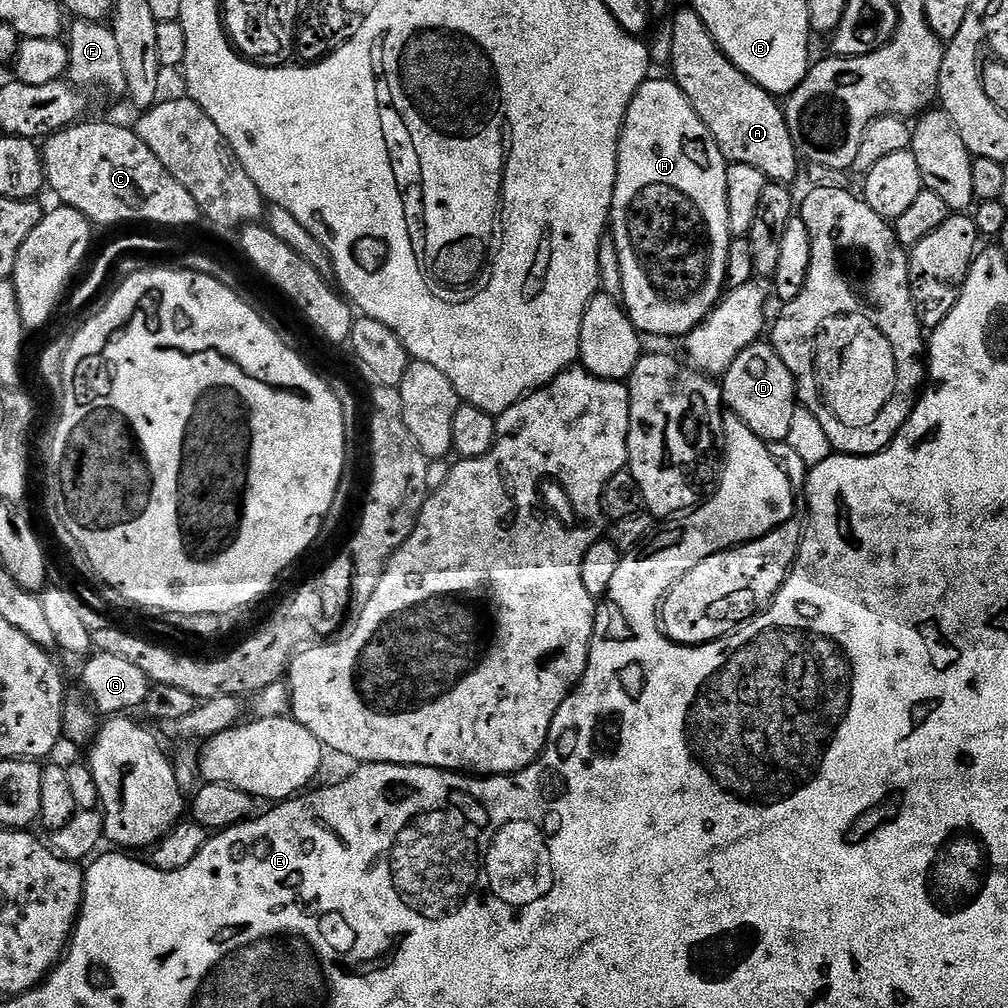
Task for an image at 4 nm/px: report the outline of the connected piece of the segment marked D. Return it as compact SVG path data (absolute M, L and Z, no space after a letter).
M771 343L752 344L746 350L742 350L742 354L738 354L738 358L734 358L730 370L722 377L722 400L729 413L737 415L754 434L760 436L764 441L787 441L790 434L790 422L794 419L794 410L798 407L796 383L790 370L786 370L786 362L782 362L782 358L778 358Z

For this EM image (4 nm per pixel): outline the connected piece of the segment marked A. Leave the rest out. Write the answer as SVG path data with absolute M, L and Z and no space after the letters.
M681 6L670 18L670 23L673 28L671 79L676 81L682 94L686 94L706 130L710 130L724 159L762 170L762 174L773 184L791 185L802 160L790 138L784 109L777 97L758 86L746 74L742 74L734 62L730 62L695 10Z

